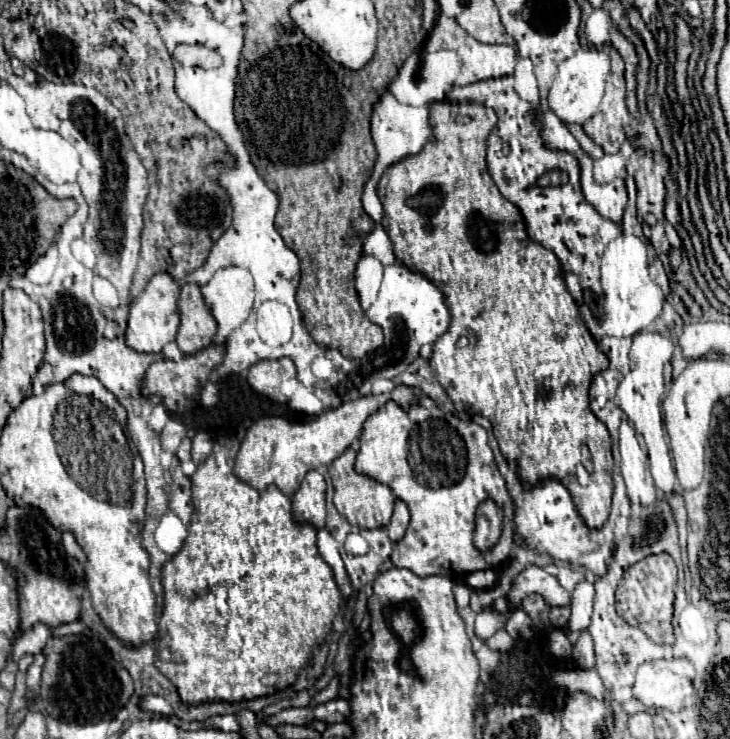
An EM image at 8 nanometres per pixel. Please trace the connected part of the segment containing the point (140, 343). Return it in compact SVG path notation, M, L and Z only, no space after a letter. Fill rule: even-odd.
M156 274L144 292L130 304L130 318L126 328L126 344L136 352L162 352L162 348L176 338L180 324L178 312L178 294L180 288L170 274Z

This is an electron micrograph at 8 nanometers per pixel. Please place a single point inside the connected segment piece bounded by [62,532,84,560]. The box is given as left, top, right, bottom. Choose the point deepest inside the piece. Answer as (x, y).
(69, 541)

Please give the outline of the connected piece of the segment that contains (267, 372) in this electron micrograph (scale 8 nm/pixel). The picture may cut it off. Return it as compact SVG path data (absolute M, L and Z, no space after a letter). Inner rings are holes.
M290 358L278 360L262 360L248 370L248 384L262 396L278 402L286 402L284 394L280 392L280 384L288 378L296 376L296 366Z

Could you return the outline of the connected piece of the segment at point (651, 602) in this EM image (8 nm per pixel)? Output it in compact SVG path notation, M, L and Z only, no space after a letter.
M652 554L630 566L616 590L616 610L634 628L640 628L656 644L674 644L672 606L676 596L676 564L668 554Z

